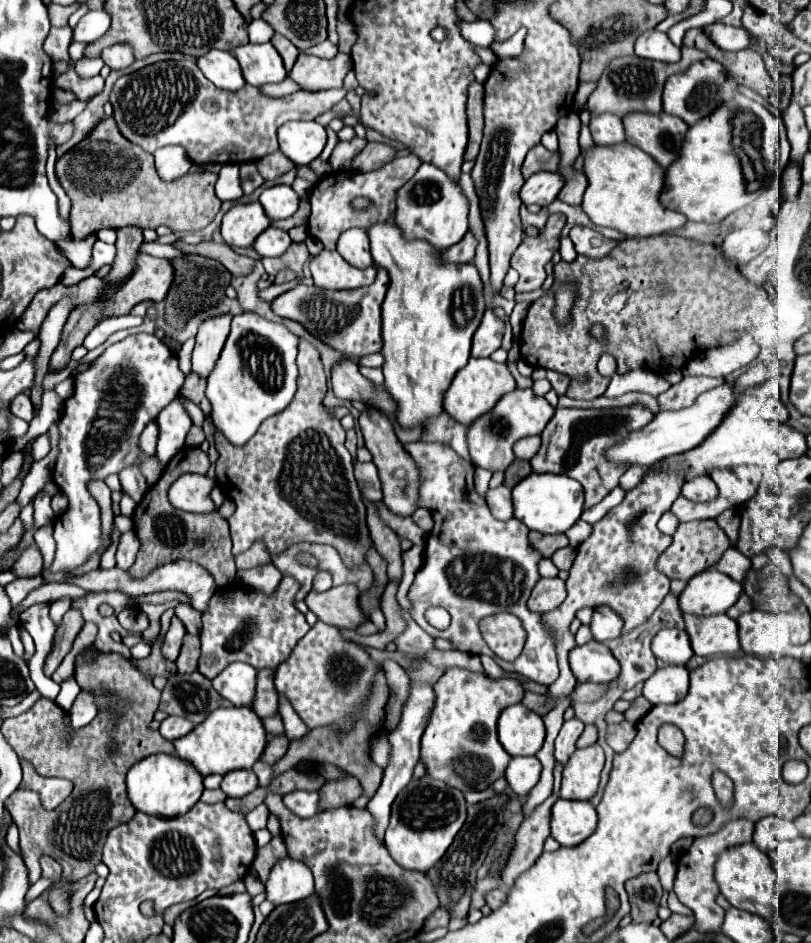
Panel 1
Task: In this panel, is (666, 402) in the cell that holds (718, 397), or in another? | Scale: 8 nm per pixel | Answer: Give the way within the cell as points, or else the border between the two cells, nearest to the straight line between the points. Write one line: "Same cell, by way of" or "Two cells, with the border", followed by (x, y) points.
Two cells, with the border (660, 411), (677, 411), (681, 410), (681, 408), (688, 408), (691, 404), (695, 403), (695, 400), (698, 400), (701, 394), (726, 382)

